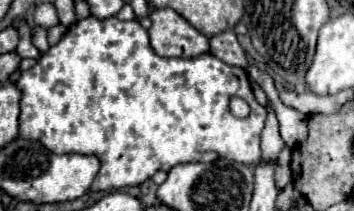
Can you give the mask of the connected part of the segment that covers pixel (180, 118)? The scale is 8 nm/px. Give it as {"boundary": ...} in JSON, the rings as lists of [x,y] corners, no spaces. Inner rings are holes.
{"boundary":[[[88,16],[84,20],[78,20],[72,28],[68,28],[68,32],[62,36],[62,40],[56,46],[50,46],[50,50],[46,52],[46,58],[40,58],[40,62],[36,66],[22,72],[22,76],[18,80],[18,90],[22,94],[22,98],[20,98],[20,136],[26,140],[38,140],[50,152],[56,152],[56,154],[76,152],[76,154],[96,156],[100,160],[100,170],[98,170],[94,182],[90,184],[92,192],[100,192],[100,190],[112,192],[112,190],[120,190],[126,186],[138,186],[144,180],[148,180],[154,172],[158,172],[158,170],[170,172],[176,164],[186,164],[186,162],[206,162],[206,160],[214,160],[214,158],[228,158],[228,160],[234,160],[240,164],[258,164],[258,160],[260,160],[260,132],[266,122],[266,110],[256,102],[246,70],[228,66],[212,54],[200,54],[196,58],[162,58],[150,48],[148,32],[140,26],[138,20],[122,22],[116,16],[110,16],[104,20],[100,20],[96,16]],[[232,96],[240,96],[250,104],[250,116],[236,118],[230,114],[228,102]]]}

